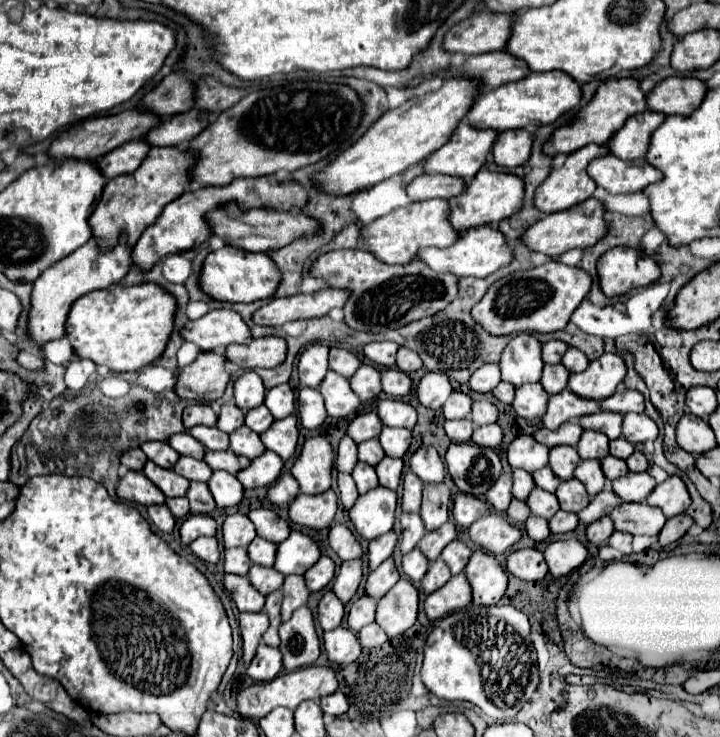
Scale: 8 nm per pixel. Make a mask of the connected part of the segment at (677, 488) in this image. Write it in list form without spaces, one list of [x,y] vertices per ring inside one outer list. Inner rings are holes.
[[[669,477],[661,485],[657,485],[651,495],[647,497],[647,503],[651,507],[659,507],[665,517],[675,517],[679,513],[685,513],[691,505],[691,497],[687,493],[685,483],[679,477]]]

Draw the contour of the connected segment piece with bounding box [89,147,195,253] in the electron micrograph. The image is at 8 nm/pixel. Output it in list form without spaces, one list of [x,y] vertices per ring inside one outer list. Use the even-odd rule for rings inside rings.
[[[153,147],[145,157],[145,163],[135,173],[115,177],[103,187],[103,197],[89,217],[93,239],[97,239],[99,251],[109,251],[119,243],[121,235],[127,235],[127,245],[133,247],[141,233],[155,223],[167,203],[183,195],[189,185],[187,167],[195,163],[195,155],[177,147]]]

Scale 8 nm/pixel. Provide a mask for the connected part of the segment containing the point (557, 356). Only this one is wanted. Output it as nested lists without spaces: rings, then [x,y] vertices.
[[[549,341],[549,343],[545,343],[545,345],[543,345],[543,351],[541,351],[543,363],[545,363],[545,365],[559,363],[565,351],[567,351],[567,345],[565,345],[563,341]]]

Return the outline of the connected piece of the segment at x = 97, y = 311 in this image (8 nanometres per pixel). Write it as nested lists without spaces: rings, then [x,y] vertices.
[[[111,285],[109,289],[87,293],[71,305],[65,323],[65,337],[69,339],[73,353],[81,359],[105,365],[113,373],[139,371],[165,351],[173,331],[173,317],[175,299],[159,285]]]

